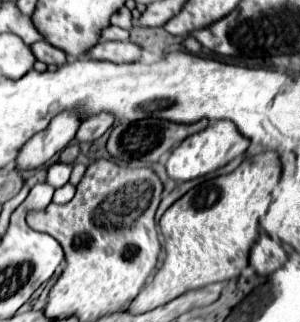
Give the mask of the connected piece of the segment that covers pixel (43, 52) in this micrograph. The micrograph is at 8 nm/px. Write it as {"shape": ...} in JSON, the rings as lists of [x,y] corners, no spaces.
{"shape":[[[38,41],[38,43],[31,44],[30,49],[36,55],[36,59],[38,61],[44,61],[46,65],[50,65],[50,63],[64,65],[66,63],[66,53],[60,51],[58,47],[50,45],[48,41]]]}

